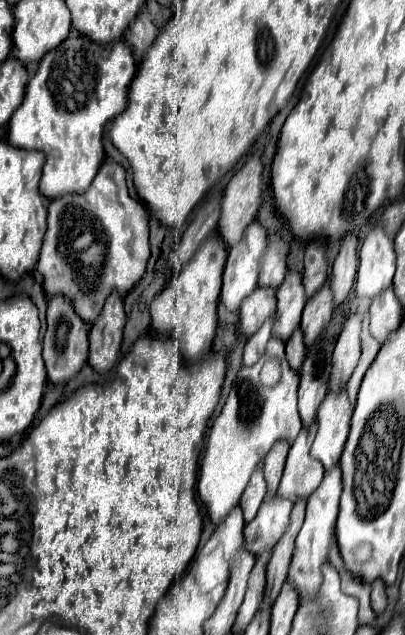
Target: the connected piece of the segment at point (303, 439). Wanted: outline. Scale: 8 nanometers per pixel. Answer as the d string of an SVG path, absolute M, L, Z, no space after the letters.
M316 423L312 427L302 427L298 439L294 441L278 495L294 495L294 501L308 499L312 491L320 485L324 477L324 465L310 455L310 447L316 437Z

